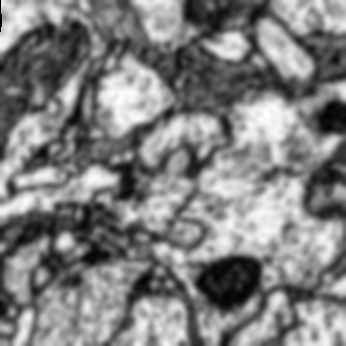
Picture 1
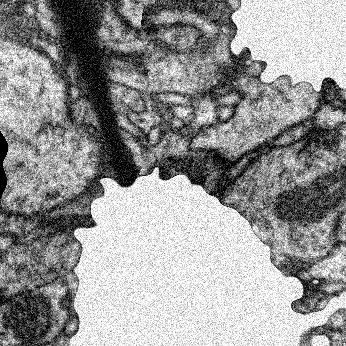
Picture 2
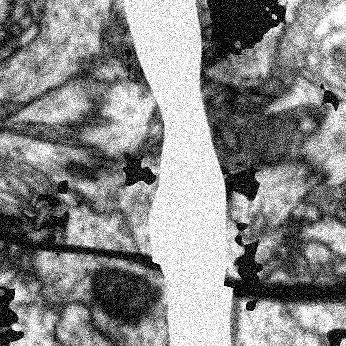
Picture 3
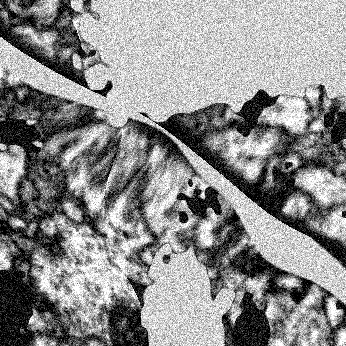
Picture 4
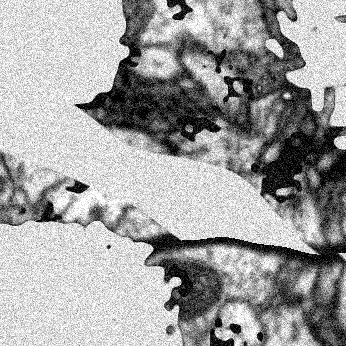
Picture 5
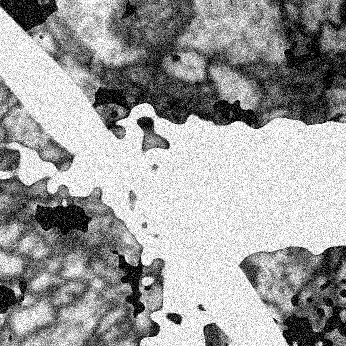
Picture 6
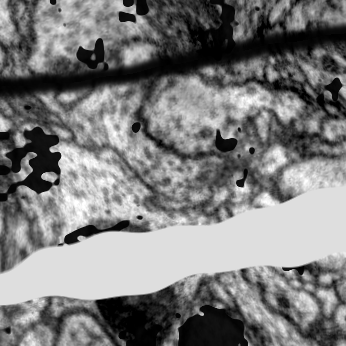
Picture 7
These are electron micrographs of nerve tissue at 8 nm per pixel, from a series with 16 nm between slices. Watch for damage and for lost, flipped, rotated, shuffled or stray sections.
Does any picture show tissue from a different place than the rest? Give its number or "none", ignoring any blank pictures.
2

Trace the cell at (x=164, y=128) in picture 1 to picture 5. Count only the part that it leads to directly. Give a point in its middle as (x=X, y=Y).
(x=94, y=198)

